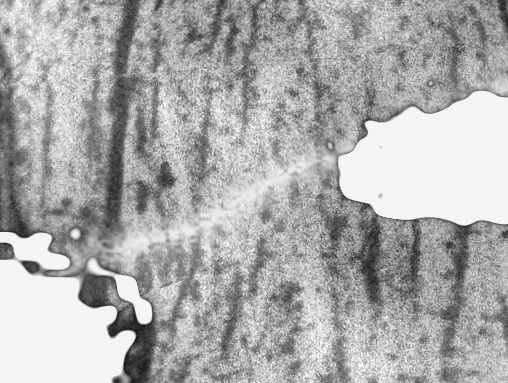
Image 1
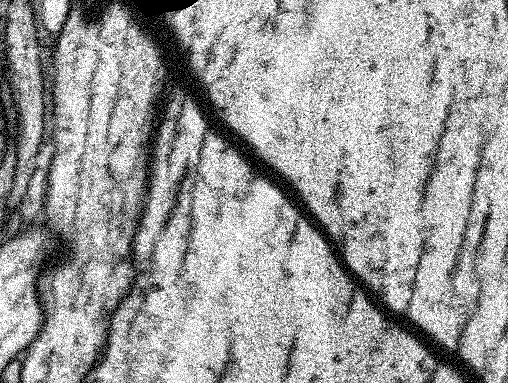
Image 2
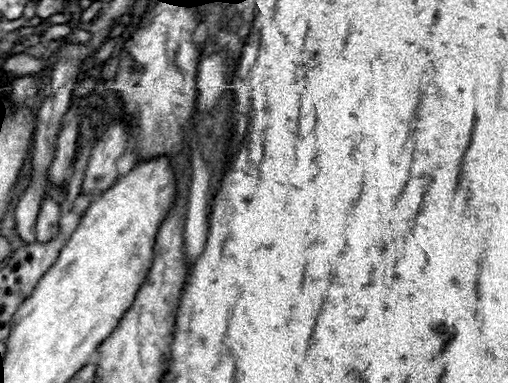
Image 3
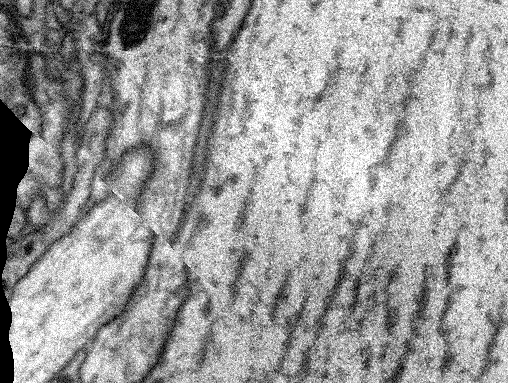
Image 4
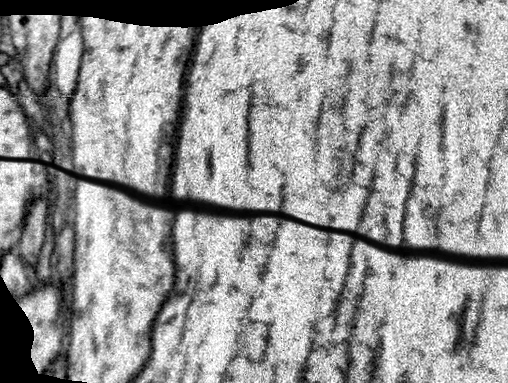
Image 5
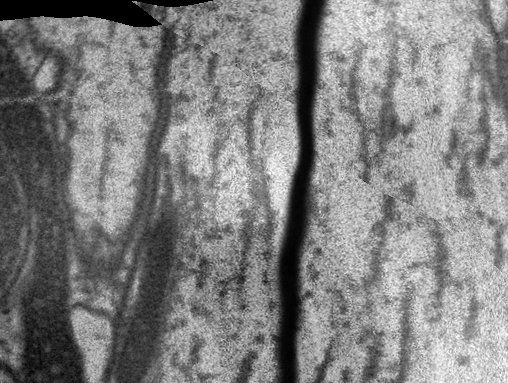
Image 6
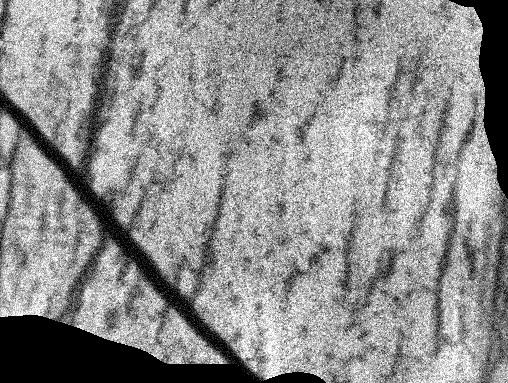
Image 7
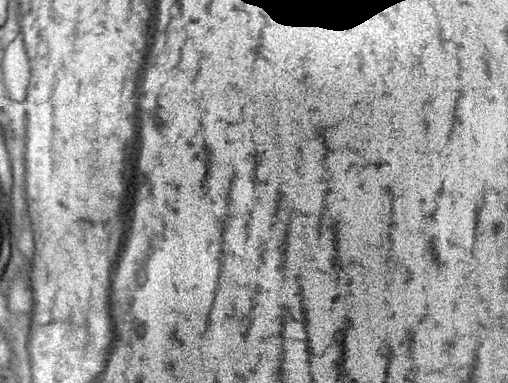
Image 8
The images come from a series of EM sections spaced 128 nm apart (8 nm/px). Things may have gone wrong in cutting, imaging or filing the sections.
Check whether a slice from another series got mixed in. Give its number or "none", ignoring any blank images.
none

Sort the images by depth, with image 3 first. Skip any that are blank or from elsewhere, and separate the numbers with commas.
3, 4, 2, 5, 7, 8, 1, 6

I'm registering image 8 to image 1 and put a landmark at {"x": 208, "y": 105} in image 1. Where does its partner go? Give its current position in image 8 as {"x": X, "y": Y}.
{"x": 228, "y": 134}

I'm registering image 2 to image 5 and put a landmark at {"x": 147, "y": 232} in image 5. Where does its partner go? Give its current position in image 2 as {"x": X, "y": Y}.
{"x": 108, "y": 229}

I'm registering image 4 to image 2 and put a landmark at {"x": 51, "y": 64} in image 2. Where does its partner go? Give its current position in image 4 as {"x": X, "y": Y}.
{"x": 93, "y": 61}

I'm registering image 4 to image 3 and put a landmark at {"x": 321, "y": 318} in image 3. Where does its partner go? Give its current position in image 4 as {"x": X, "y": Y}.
{"x": 311, "y": 294}

